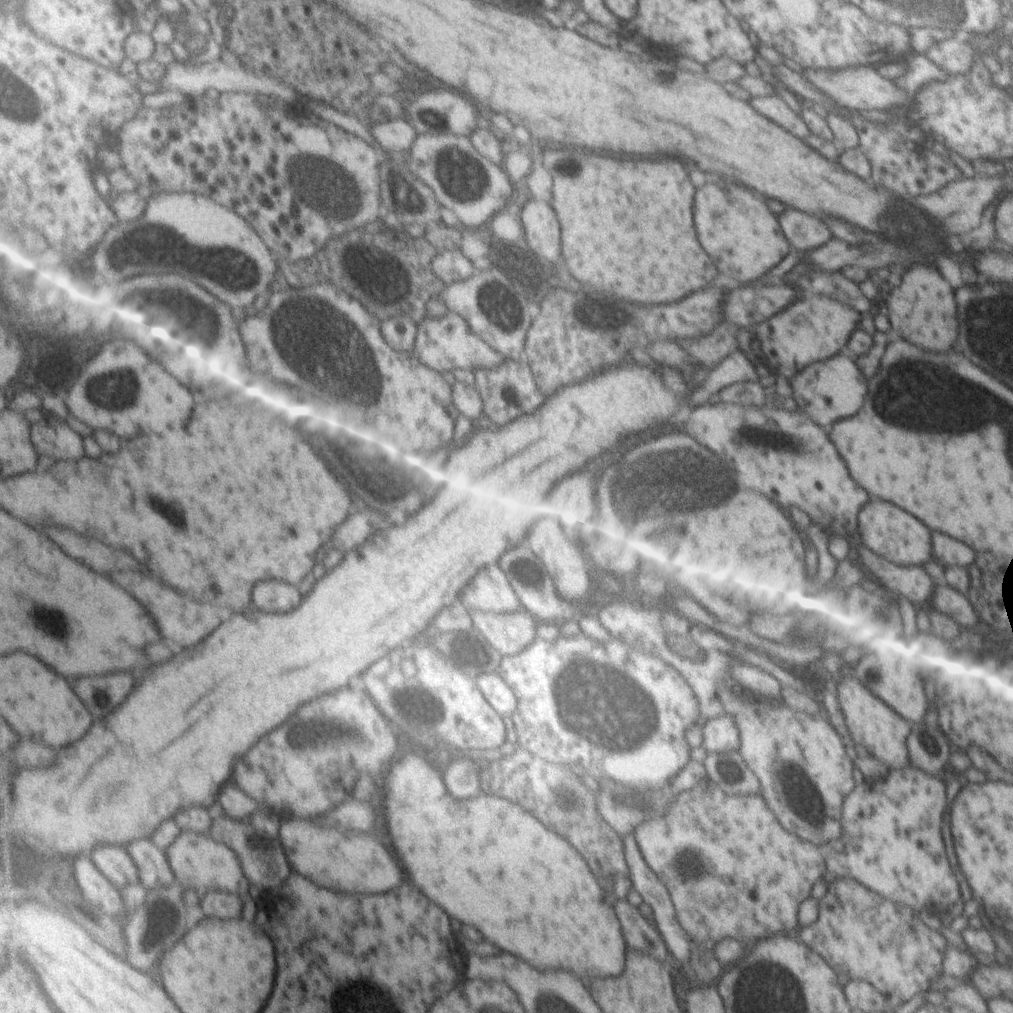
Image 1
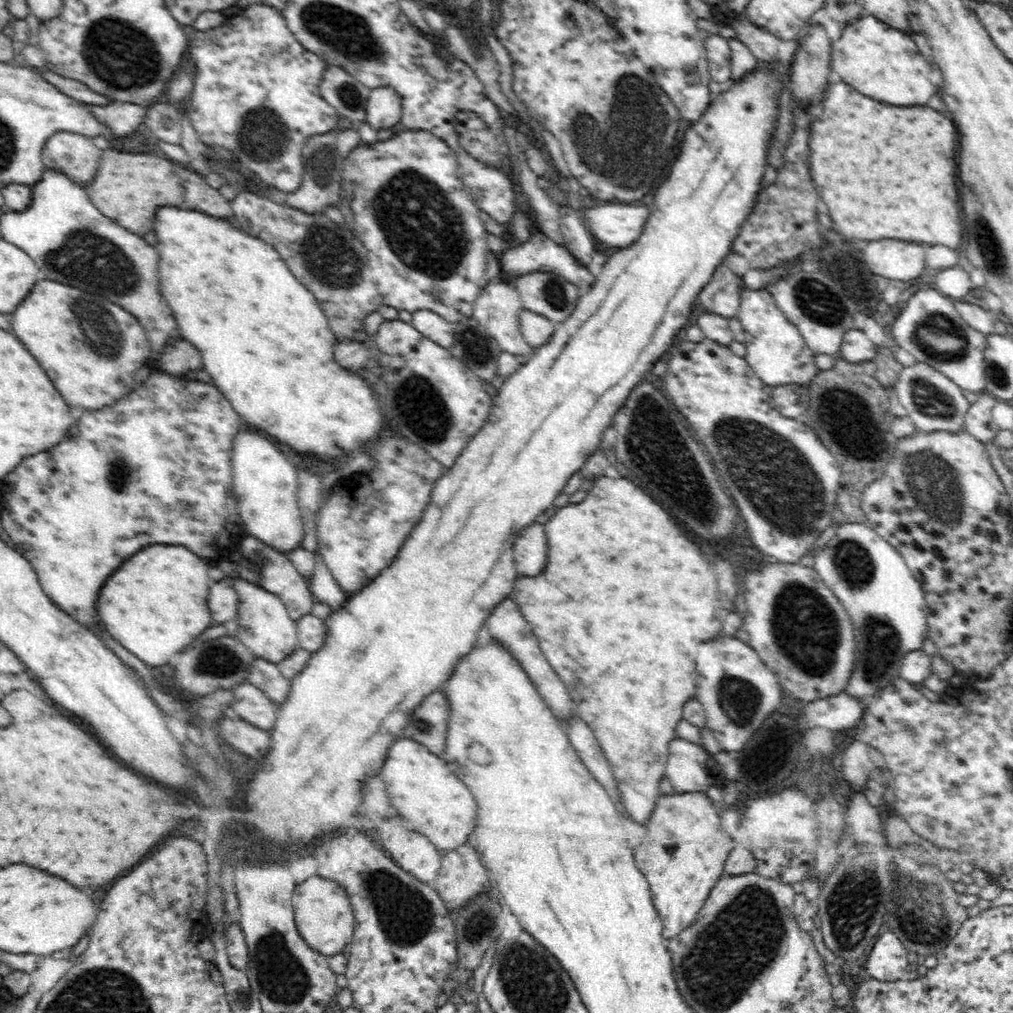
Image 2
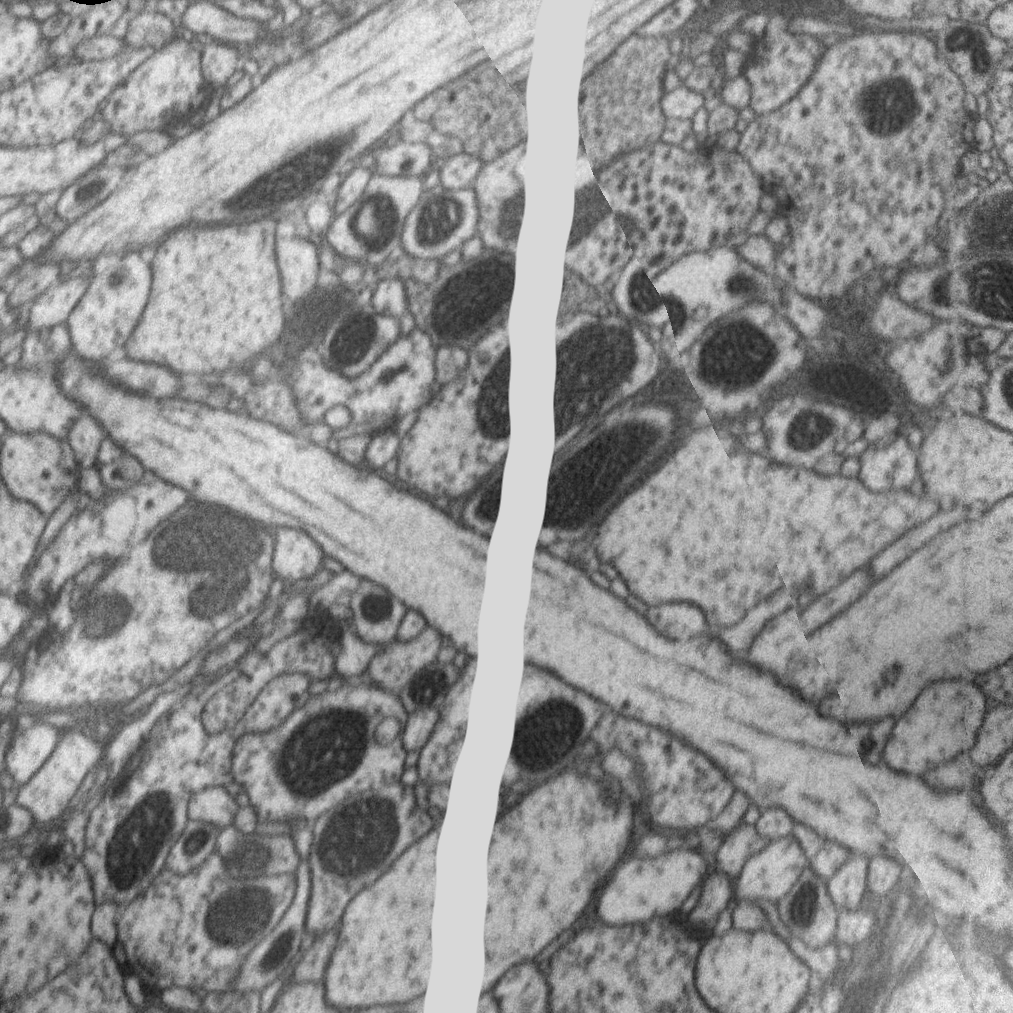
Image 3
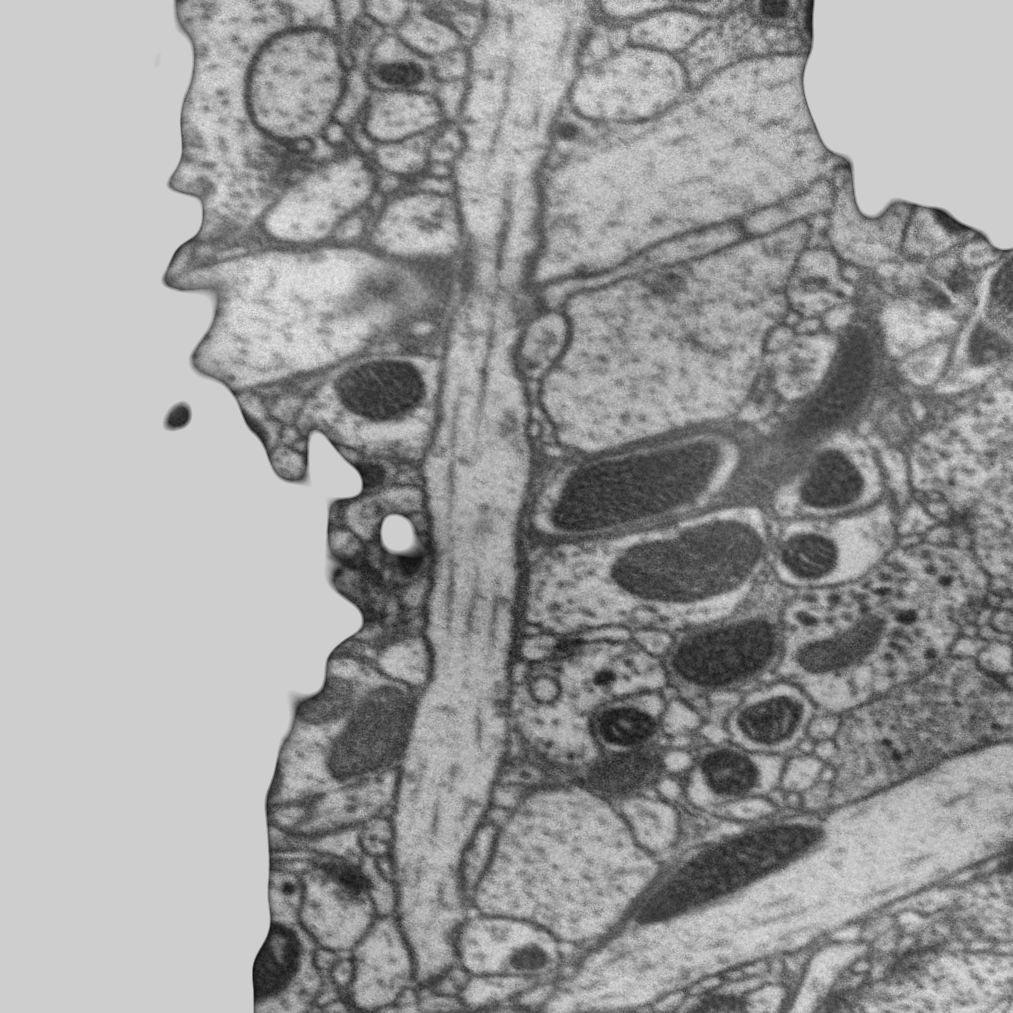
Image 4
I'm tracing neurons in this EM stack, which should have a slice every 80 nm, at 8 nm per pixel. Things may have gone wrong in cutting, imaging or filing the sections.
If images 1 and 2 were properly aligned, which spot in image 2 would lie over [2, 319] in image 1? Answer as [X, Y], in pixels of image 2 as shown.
[810, 819]

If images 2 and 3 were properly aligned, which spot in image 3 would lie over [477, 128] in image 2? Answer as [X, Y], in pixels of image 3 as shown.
[219, 705]

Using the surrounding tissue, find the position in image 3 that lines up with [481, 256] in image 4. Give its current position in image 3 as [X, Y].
[709, 725]

